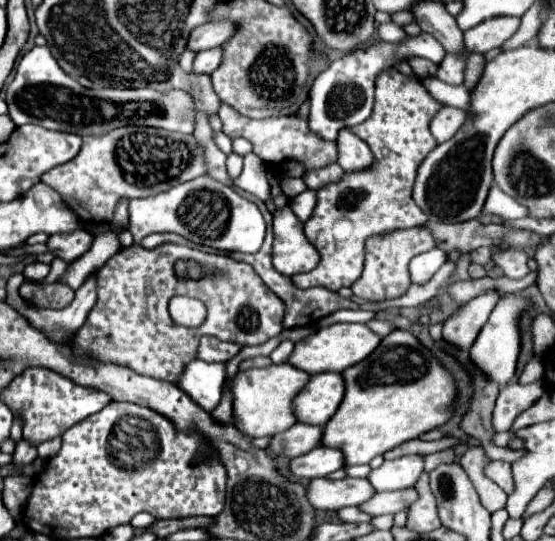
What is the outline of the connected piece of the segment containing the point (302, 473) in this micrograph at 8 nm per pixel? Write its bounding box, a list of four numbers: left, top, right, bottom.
[291,447,345,479]

